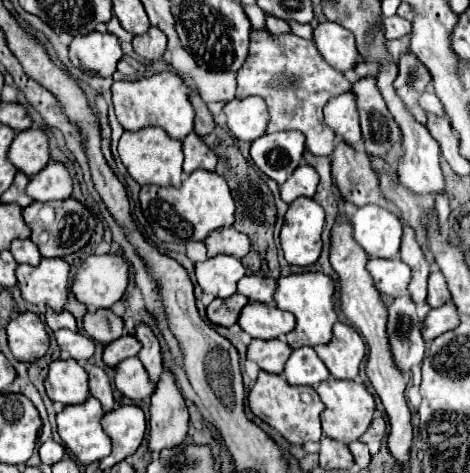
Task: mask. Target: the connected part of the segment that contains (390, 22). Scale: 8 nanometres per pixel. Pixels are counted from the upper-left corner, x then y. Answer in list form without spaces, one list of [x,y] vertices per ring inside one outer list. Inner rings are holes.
[[[390,16],[382,20],[384,24],[384,36],[386,40],[394,40],[394,38],[402,38],[404,34],[408,34],[412,30],[412,24],[400,16]]]

